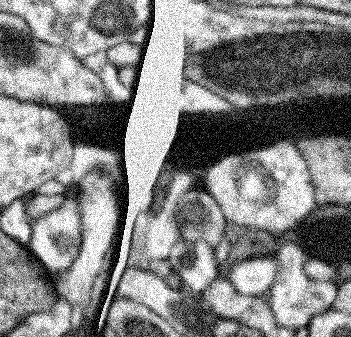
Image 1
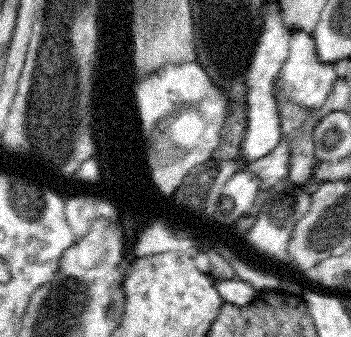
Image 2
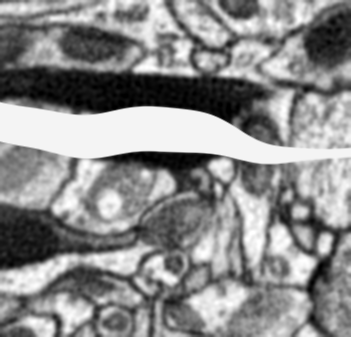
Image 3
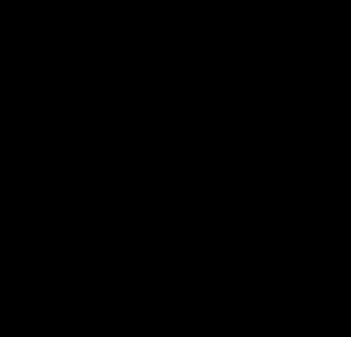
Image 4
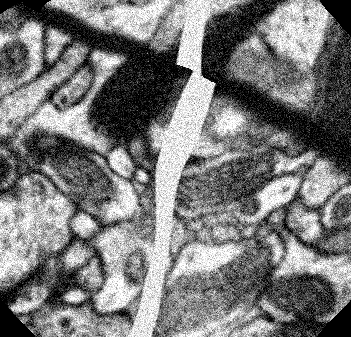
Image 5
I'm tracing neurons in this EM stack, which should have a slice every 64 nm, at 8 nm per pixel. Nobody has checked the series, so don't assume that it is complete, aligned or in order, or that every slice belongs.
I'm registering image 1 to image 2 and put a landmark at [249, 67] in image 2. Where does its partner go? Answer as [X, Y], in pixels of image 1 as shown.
[312, 251]

